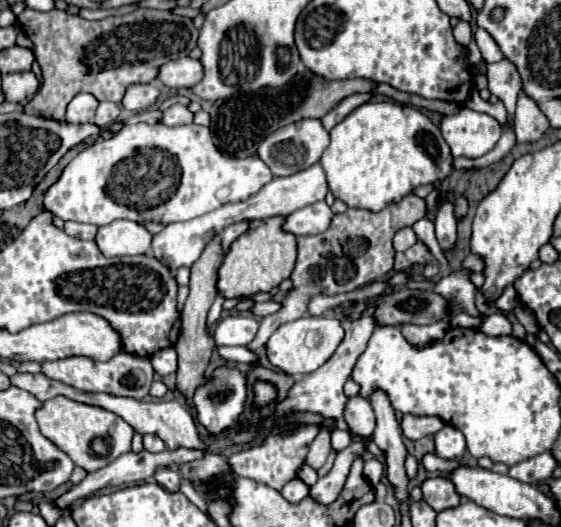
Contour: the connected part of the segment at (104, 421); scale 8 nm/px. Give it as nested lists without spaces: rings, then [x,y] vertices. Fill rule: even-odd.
[[[55,397],[43,403],[43,407],[37,411],[37,423],[41,433],[53,441],[59,449],[63,449],[71,461],[79,467],[83,467],[85,471],[97,471],[105,465],[109,465],[111,461],[115,461],[119,455],[129,453],[131,451],[131,439],[133,439],[133,427],[129,423],[125,423],[119,415],[113,415],[111,411],[105,411],[101,407],[93,407],[93,405],[85,405],[85,403],[77,403],[71,401],[67,397]],[[93,441],[103,441],[103,445],[107,447],[105,455],[107,457],[99,457],[99,449],[91,449]]]

